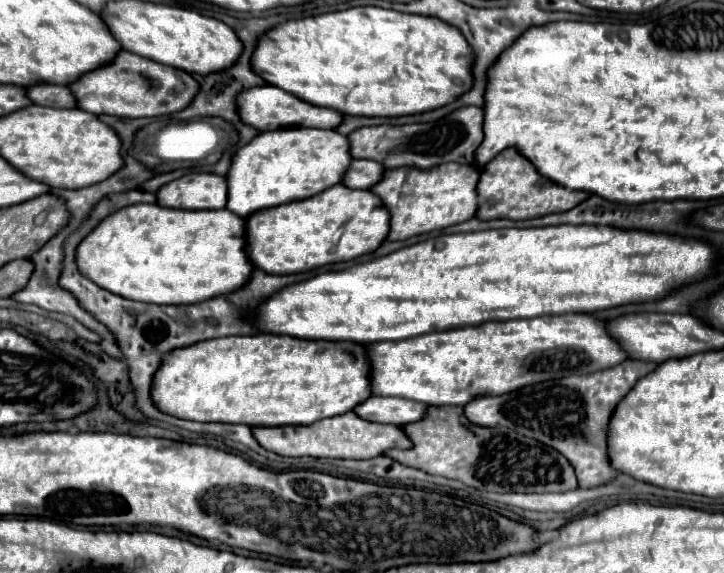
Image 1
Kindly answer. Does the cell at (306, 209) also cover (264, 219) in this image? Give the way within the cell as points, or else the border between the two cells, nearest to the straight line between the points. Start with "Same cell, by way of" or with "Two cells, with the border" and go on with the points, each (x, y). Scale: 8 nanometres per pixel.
Same cell, by way of (267, 217)

